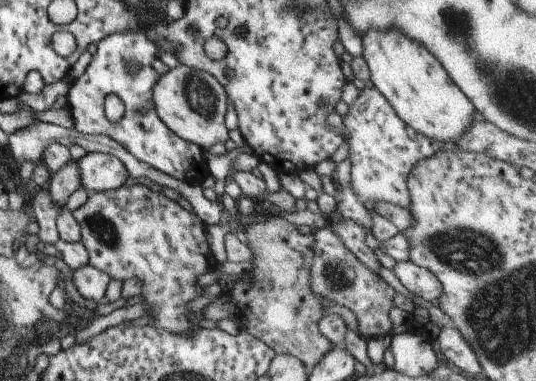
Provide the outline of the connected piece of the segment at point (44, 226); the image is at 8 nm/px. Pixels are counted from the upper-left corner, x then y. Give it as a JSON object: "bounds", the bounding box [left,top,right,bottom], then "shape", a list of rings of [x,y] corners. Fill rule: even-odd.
{"bounds":[30,190,65,245],"shape":[[[46,190],[37,192],[30,208],[33,211],[33,218],[35,218],[35,223],[37,223],[37,229],[39,230],[36,238],[45,244],[54,245],[58,241],[54,220],[65,208],[57,208],[53,205]]]}

